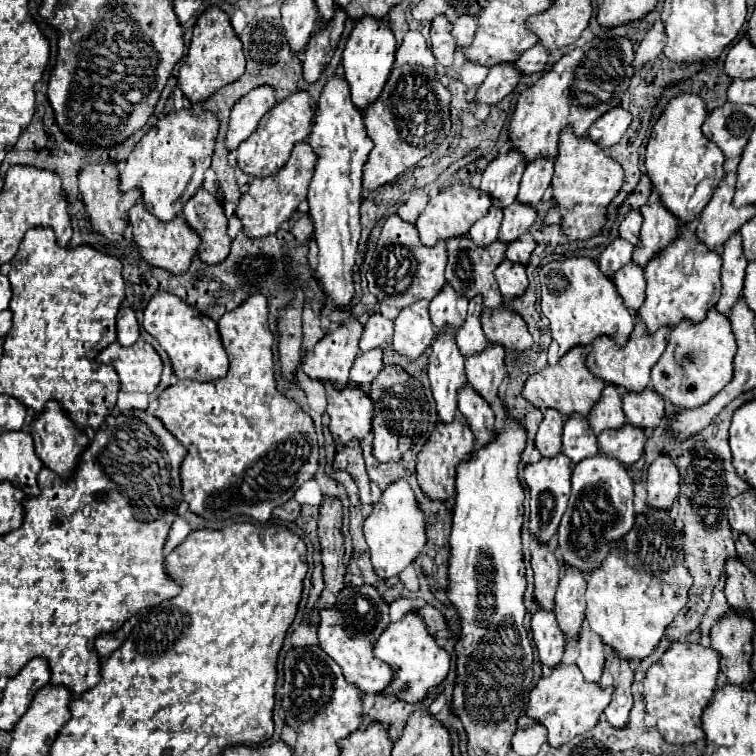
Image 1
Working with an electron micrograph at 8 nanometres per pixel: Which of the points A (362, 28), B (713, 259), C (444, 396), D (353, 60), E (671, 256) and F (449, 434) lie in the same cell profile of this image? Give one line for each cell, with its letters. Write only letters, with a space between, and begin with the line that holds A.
A D
B E
C
F

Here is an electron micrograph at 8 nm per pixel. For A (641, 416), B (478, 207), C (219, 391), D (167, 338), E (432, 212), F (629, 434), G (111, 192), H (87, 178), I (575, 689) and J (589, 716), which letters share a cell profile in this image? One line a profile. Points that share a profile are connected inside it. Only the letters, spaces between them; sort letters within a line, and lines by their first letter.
A
B E
C
D
F
G H
I J

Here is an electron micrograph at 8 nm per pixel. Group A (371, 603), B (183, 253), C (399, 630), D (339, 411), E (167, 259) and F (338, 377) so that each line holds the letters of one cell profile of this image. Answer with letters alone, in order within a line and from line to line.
A
B E
C
D
F

